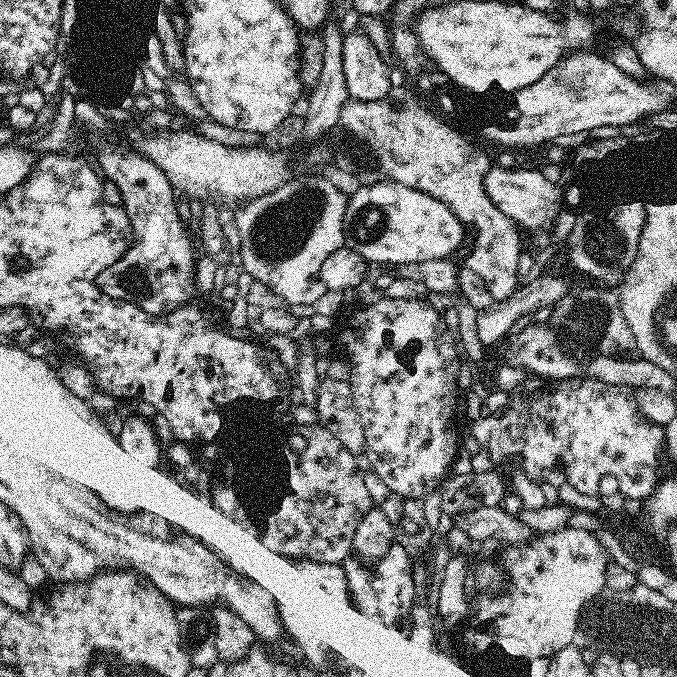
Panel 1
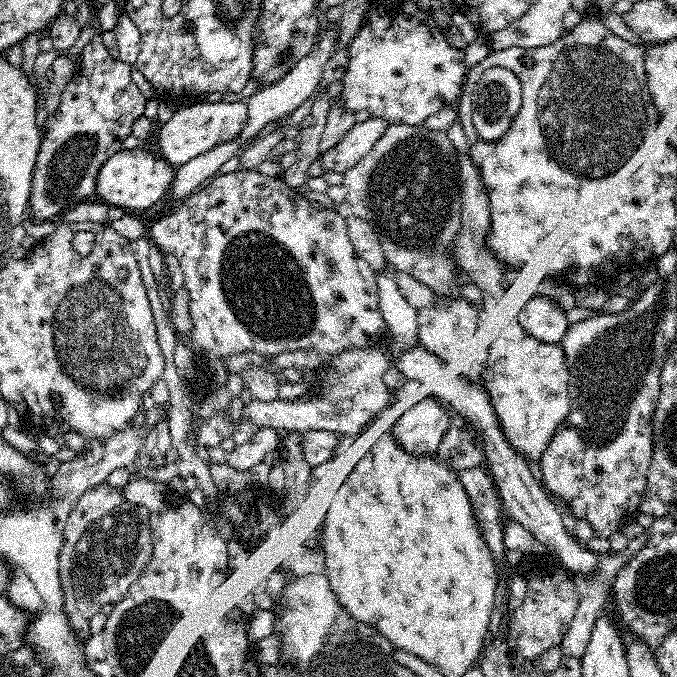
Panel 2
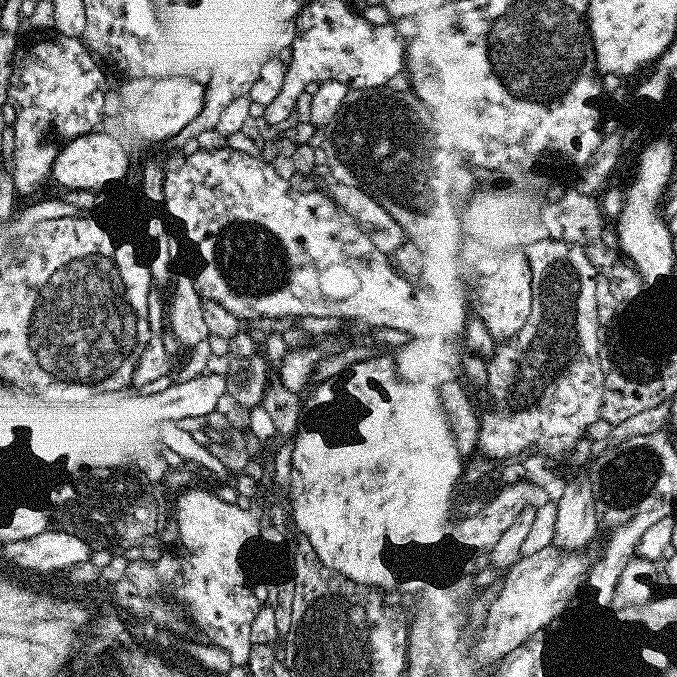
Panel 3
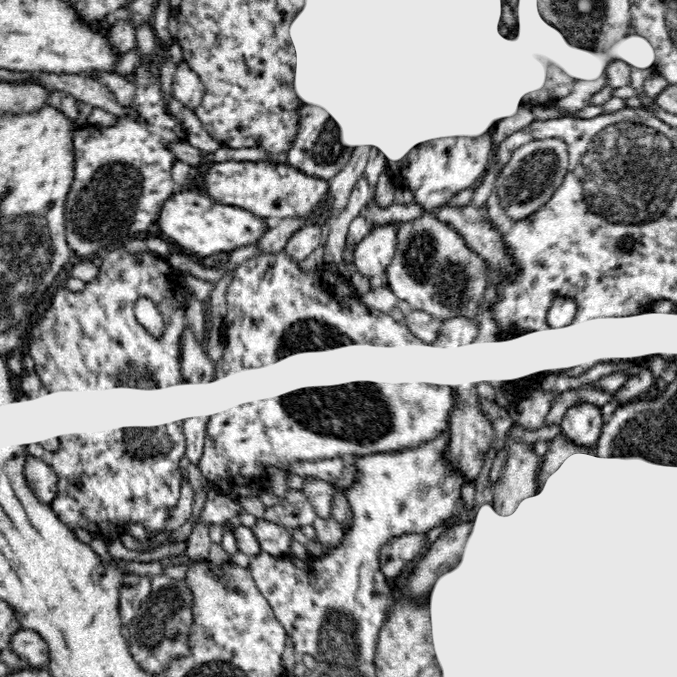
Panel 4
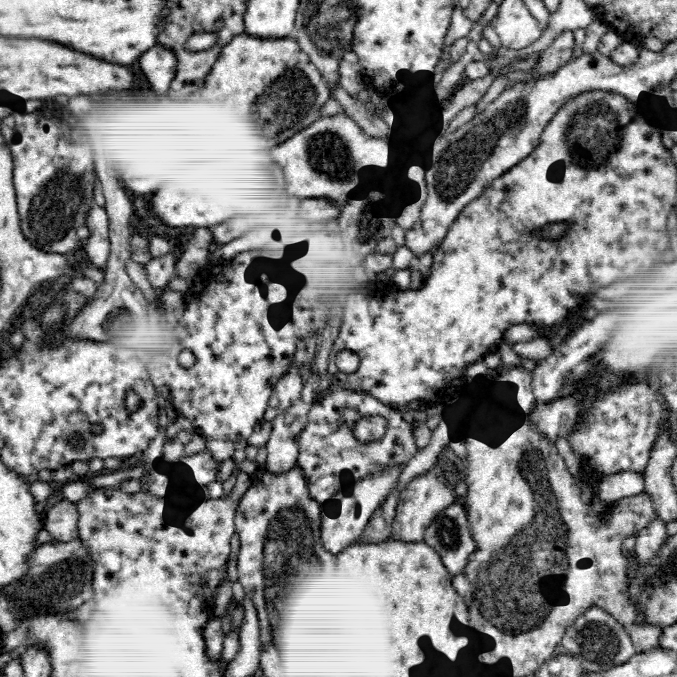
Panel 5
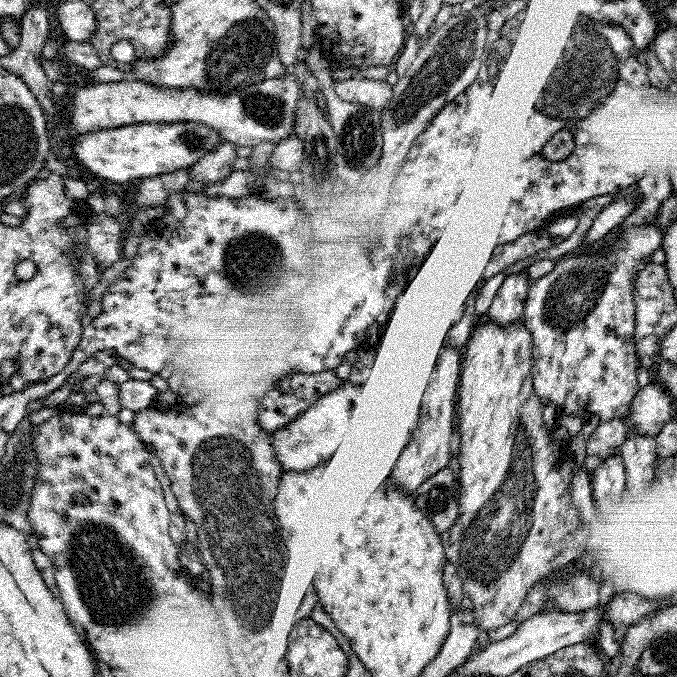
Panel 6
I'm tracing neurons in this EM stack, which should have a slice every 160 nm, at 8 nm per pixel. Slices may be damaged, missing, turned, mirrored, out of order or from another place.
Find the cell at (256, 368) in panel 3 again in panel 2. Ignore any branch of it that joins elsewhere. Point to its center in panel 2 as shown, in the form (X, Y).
(243, 457)

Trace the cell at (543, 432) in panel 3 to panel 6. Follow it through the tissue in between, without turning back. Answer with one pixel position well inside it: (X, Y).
(582, 325)

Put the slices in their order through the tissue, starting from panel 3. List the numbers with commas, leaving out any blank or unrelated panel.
3, 2, 4, 6, 5, 1

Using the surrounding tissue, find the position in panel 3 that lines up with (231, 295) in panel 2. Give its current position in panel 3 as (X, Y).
(220, 274)

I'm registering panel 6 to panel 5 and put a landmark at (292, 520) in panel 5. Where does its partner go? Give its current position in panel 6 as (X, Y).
(226, 462)

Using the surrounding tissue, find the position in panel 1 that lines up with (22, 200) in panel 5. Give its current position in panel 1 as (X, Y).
(625, 213)

